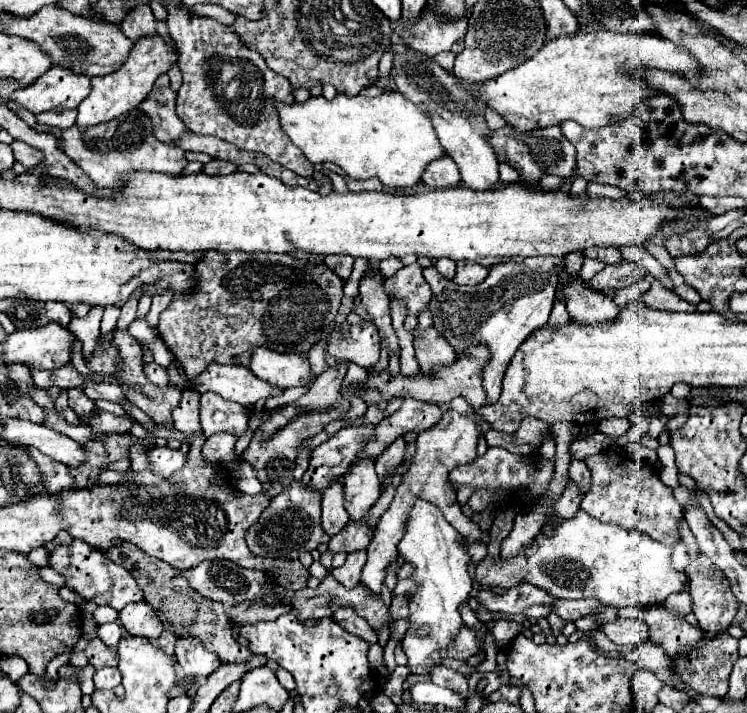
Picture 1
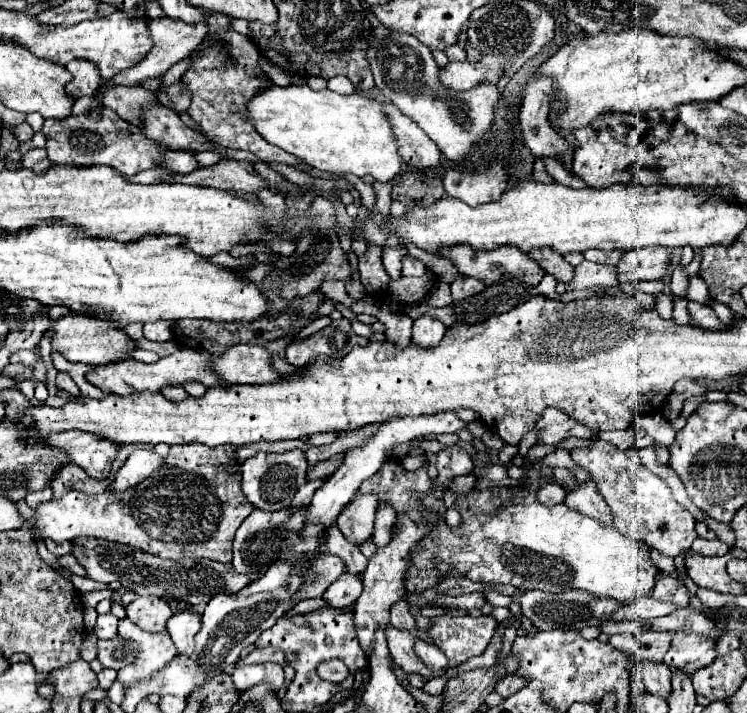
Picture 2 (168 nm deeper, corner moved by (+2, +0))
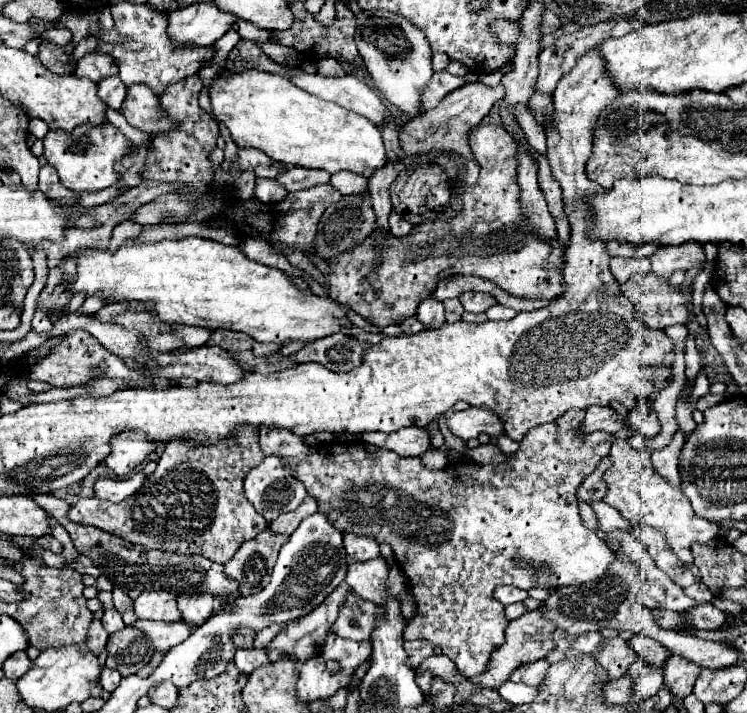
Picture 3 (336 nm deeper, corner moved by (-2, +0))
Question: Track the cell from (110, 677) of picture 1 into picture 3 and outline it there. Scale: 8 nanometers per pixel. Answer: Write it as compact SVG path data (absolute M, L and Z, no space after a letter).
M104 667L104 671L102 671L102 677L100 677L100 685L106 689L106 691L114 691L116 687L118 687L118 683L120 683L120 673L118 671L114 671L114 669L108 669L108 667Z

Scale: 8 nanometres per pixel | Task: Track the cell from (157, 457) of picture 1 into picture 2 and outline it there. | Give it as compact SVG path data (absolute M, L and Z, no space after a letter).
M136 449L126 459L126 463L118 469L110 489L124 491L128 487L134 487L134 485L142 483L146 477L150 477L154 471L158 471L158 467L162 467L164 463L166 463L166 459L160 457L152 449Z

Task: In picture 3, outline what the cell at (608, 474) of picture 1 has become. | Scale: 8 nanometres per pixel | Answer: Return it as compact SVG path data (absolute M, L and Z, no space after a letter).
M614 439L610 457L614 465L604 473L604 481L608 483L608 495L604 501L612 505L626 521L630 523L646 523L652 527L658 527L664 531L664 537L670 545L670 549L680 557L682 563L692 565L694 557L690 551L690 545L694 541L710 541L718 535L720 527L716 523L710 523L706 519L700 519L690 501L684 497L682 491L672 489L672 485L660 477L646 453L636 451L626 439Z

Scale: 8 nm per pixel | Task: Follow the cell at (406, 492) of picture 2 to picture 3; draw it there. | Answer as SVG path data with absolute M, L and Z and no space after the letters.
M584 409L568 411L562 417L558 417L554 423L546 423L546 425L540 425L536 429L530 429L524 435L524 439L520 441L518 451L498 465L478 465L478 463L472 463L468 459L460 459L454 465L450 461L444 469L434 471L434 469L428 469L420 457L398 457L394 451L372 447L368 443L318 443L316 447L310 447L304 443L302 437L294 435L292 431L270 431L270 427L262 427L260 447L262 447L264 455L278 455L282 459L282 463L286 463L286 467L290 467L292 475L304 483L308 495L312 495L318 501L318 511L326 511L330 523L334 523L334 527L338 527L338 531L342 531L344 535L346 533L370 535L378 543L388 543L392 547L394 559L396 559L398 567L402 567L402 571L406 571L406 575L410 579L410 591L416 599L416 615L408 621L406 631L404 631L404 639L430 641L434 645L436 655L446 655L448 659L452 659L456 663L458 671L464 677L474 677L474 675L480 675L486 671L486 665L492 657L492 651L496 651L506 641L504 631L506 631L510 621L505 616L504 605L492 597L494 587L514 585L514 587L522 587L522 589L532 589L532 587L556 589L556 587L564 587L564 585L584 585L584 583L590 583L590 581L604 577L604 573L608 571L608 565L616 559L616 555L608 549L606 541L602 541L594 531L590 531L582 525L582 519L578 513L576 491L580 483L598 467L600 457L603 459L609 455L612 439L614 439L612 435L606 435L606 433L590 433L590 435L586 435L586 439L580 439L576 435L576 427L578 427L578 423L582 423L584 413L586 413Z

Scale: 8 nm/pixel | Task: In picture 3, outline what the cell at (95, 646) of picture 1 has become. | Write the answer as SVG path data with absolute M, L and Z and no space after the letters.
M124 627L112 633L108 639L108 659L106 667L118 669L122 677L138 673L154 655L154 645L150 637L136 627Z

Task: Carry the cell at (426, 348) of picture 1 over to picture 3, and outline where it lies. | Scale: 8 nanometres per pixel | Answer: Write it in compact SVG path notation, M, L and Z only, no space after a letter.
M430 295L430 297L426 297L426 299L418 305L416 317L422 321L422 325L424 325L426 329L440 327L440 325L444 325L444 305Z

